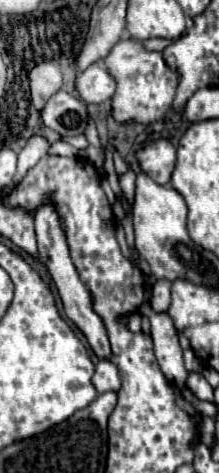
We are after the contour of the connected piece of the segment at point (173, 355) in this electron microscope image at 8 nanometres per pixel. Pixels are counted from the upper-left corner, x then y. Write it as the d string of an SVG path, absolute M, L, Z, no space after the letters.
M144 301L139 308L139 313L151 320L151 338L153 338L159 368L173 386L185 388L185 380L189 372L185 370L183 364L183 350L179 346L173 320L165 312L155 314L149 309L151 309L149 302Z

